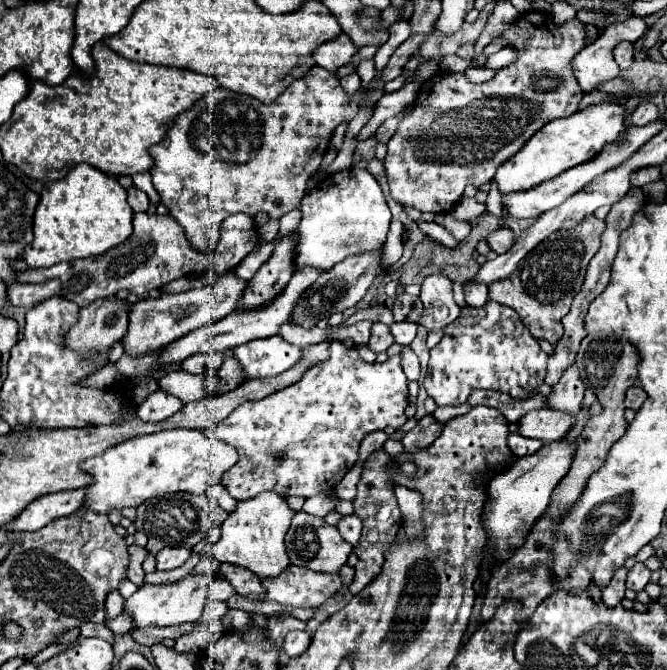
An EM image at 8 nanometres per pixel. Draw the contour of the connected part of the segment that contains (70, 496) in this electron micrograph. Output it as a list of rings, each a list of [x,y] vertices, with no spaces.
[[[87,488],[43,496],[43,498],[35,500],[31,504],[31,508],[27,508],[23,514],[19,514],[19,518],[15,518],[15,522],[9,522],[5,526],[5,530],[13,530],[13,532],[41,530],[55,518],[69,516],[69,514],[77,512],[83,506],[85,494],[87,494]]]

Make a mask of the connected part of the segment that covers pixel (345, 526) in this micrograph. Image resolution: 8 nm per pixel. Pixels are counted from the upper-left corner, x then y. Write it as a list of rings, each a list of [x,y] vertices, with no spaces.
[[[349,514],[349,516],[343,516],[337,524],[337,530],[341,532],[343,540],[347,540],[349,544],[355,546],[355,542],[359,542],[359,536],[361,536],[361,520],[357,514]]]

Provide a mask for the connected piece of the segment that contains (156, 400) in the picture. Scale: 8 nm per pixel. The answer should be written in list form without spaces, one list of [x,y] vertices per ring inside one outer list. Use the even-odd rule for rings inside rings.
[[[157,390],[141,406],[137,406],[137,416],[143,422],[159,422],[173,416],[181,408],[183,408],[183,402],[179,402],[175,396],[163,390]]]

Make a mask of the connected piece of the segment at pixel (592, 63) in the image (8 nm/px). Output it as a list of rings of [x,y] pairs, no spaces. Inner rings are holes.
[[[629,16],[625,22],[607,26],[605,32],[593,44],[585,46],[575,56],[573,70],[581,90],[593,92],[597,90],[599,84],[617,78],[619,66],[615,66],[611,58],[611,50],[615,42],[623,42],[627,40],[627,36],[643,36],[645,32],[647,32],[647,24],[637,16]]]

